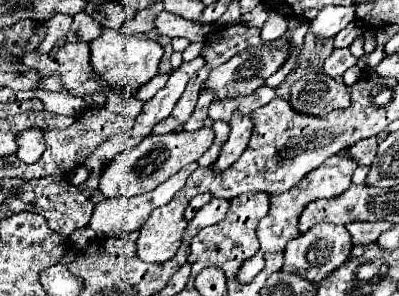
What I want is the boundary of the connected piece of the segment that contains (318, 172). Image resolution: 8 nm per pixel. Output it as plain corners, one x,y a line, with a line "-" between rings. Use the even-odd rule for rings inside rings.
336,154
330,156
324,164
320,164
318,168
314,168
312,172
308,172
308,176
304,176
294,188
290,188
288,192
270,196
270,210
268,214
258,222
258,240
260,240
260,250
262,252
282,252
286,248
286,244
290,240
294,240
300,232
298,232
298,218
304,210
304,206
316,198
336,198
340,196
348,186
350,186
350,178
352,172
358,166
354,164
352,158
344,156
344,154

